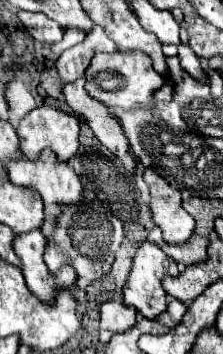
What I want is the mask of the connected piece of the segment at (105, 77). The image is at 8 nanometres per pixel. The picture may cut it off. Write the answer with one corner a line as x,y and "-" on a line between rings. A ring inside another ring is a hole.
115,51
115,53
99,53
93,57
91,65
85,71
85,89
91,97
103,101
105,105
113,107
135,107
143,105
149,107
153,103
155,91
161,89
165,77
153,69
151,59
141,51

